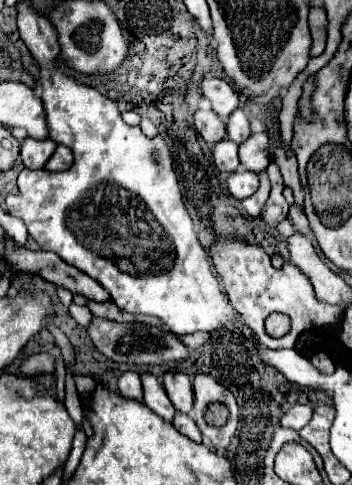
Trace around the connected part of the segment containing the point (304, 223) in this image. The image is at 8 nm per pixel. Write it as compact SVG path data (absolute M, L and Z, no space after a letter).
M292 204L292 206L290 206L288 220L292 220L292 224L294 224L296 232L300 232L300 234L304 234L304 236L312 238L312 236L310 236L310 234L312 234L312 230L310 230L308 218L306 218L306 214L304 214L304 210L302 210L300 206L296 206L296 204Z

